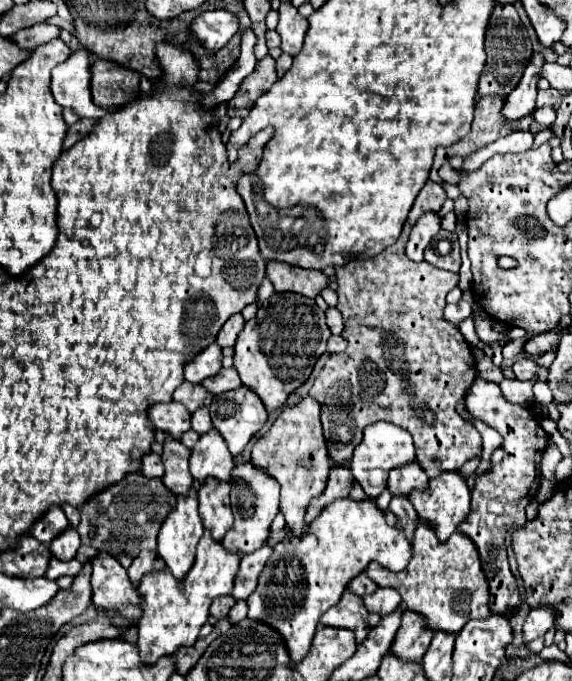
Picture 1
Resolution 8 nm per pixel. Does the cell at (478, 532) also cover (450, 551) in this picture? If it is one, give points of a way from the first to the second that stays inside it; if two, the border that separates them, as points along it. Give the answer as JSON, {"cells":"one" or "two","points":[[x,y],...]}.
{"cells":"two","points":[[458,531],[467,536],[467,538],[470,538],[475,548],[477,548],[481,566],[489,585],[489,610],[492,615]]}

